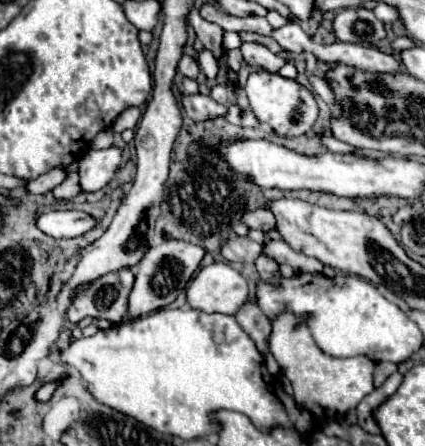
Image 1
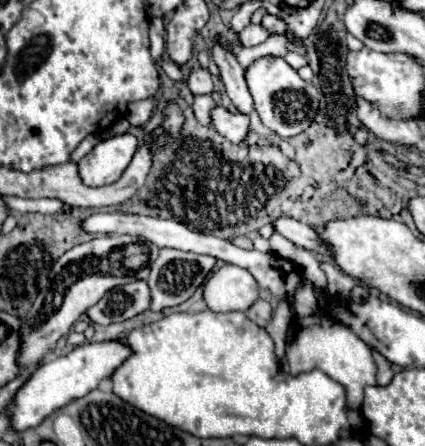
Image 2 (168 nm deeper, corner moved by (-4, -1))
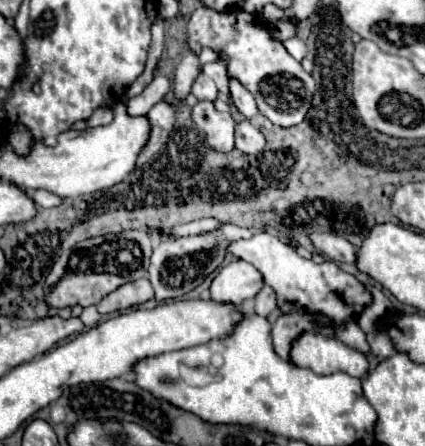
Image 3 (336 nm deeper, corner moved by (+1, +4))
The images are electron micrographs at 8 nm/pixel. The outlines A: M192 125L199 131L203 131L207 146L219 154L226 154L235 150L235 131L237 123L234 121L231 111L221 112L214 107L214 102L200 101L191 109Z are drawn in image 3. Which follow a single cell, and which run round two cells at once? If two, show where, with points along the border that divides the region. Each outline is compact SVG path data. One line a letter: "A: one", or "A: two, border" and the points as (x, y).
A: one

